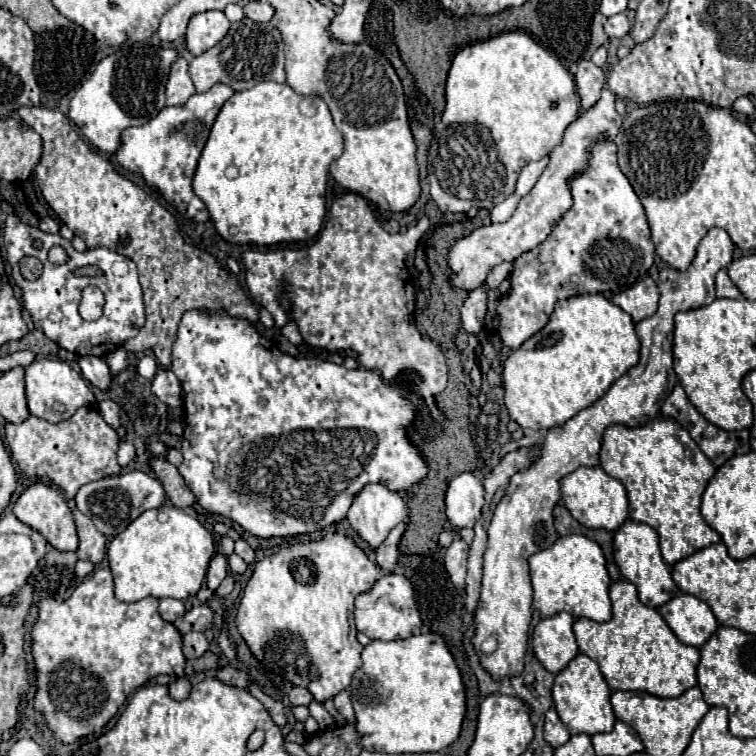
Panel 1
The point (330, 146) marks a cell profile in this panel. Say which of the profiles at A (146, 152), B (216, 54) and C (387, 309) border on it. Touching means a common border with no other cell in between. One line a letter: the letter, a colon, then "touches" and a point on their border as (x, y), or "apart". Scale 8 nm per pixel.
A: touches (201, 153)
B: touches (261, 83)
C: touches (320, 228)

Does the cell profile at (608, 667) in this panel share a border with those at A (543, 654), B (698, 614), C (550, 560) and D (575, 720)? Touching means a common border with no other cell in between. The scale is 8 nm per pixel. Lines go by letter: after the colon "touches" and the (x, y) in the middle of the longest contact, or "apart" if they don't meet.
A: touches (575, 637)
B: touches (673, 631)
C: touches (611, 610)
D: touches (599, 669)

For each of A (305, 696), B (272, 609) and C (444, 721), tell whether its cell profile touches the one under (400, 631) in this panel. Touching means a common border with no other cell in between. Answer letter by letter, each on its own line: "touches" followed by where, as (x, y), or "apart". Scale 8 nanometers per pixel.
A: apart
B: touches (356, 600)
C: touches (397, 638)

